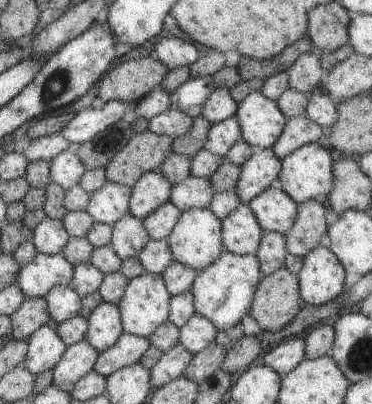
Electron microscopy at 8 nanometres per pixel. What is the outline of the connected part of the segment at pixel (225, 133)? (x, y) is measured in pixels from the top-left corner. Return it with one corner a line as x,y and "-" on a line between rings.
232,114
218,123
211,124
206,131
202,149
222,157
232,147
232,144
240,139
240,127
238,127
236,117

